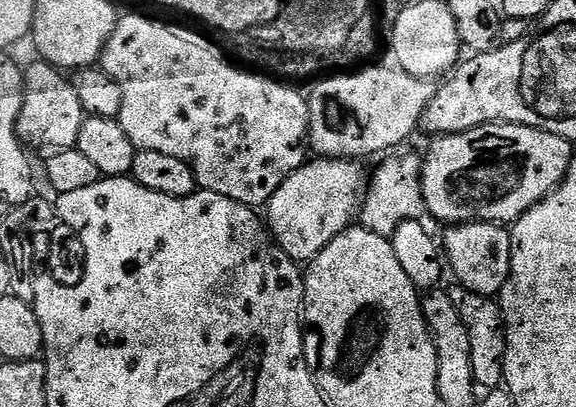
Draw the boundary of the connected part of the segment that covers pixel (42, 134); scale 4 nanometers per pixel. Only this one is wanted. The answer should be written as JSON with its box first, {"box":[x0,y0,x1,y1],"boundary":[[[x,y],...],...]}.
{"box":[17,59,83,151],"boundary":[[[34,59],[30,66],[22,69],[22,106],[17,131],[18,140],[23,146],[31,150],[46,149],[45,151],[73,149],[80,139],[83,120],[80,95],[76,95],[73,84],[63,70],[56,69],[41,59]]]}

